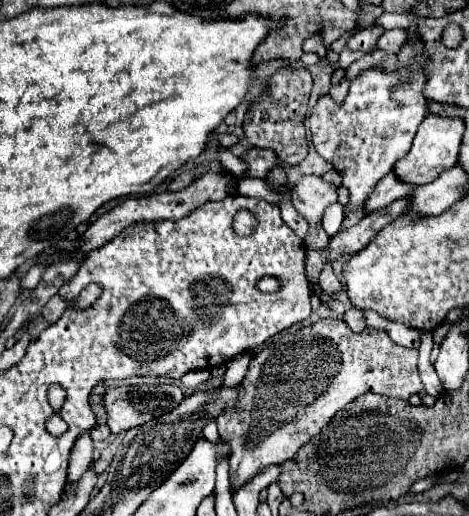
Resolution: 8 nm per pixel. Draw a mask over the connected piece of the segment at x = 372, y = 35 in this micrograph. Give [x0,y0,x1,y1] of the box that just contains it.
[346,26,384,53]

